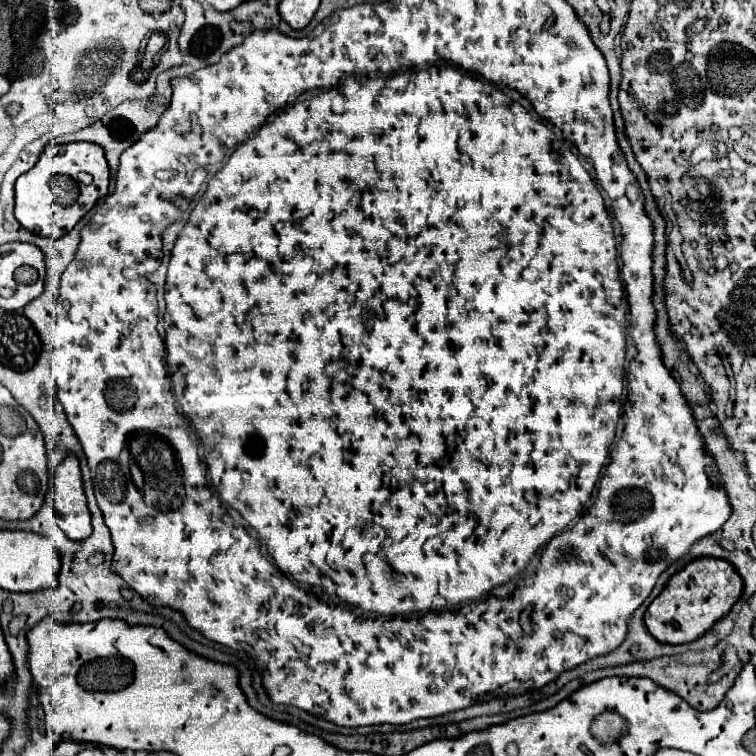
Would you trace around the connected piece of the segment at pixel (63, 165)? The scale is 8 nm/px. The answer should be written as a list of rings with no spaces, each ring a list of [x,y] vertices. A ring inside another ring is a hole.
[[[91,142],[49,144],[37,164],[17,178],[15,218],[25,230],[55,240],[67,234],[95,206],[99,198],[107,196],[107,188],[109,166],[101,146],[95,146]],[[79,172],[89,172],[93,176],[93,182],[89,186],[79,182]]]

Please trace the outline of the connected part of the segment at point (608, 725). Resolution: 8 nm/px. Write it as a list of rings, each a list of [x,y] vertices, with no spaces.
[[[611,706],[603,714],[595,716],[591,724],[591,734],[603,744],[623,740],[625,748],[625,732],[629,732],[629,722],[623,720],[623,716],[619,716],[617,712],[611,712]]]

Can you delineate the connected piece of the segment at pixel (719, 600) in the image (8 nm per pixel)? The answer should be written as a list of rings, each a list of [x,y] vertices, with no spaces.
[[[705,556],[695,558],[683,570],[679,570],[663,588],[663,592],[651,602],[645,612],[647,630],[665,644],[685,644],[703,636],[717,620],[729,614],[733,604],[741,598],[743,580],[737,570],[721,558]]]

